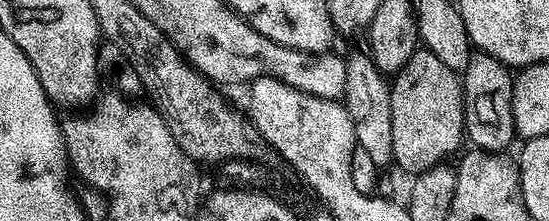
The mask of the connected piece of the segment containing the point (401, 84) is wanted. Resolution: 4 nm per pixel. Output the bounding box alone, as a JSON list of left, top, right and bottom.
[389,48,466,176]

